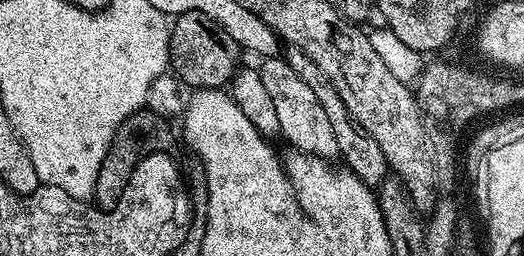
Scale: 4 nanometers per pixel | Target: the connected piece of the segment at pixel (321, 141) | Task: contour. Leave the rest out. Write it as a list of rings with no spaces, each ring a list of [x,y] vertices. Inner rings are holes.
[[[276,56],[264,59],[260,63],[259,71],[263,85],[267,88],[272,103],[275,104],[276,116],[279,116],[280,137],[286,138],[297,149],[294,151],[300,152],[302,155],[316,156],[322,160],[329,160],[329,157],[334,157],[337,154],[337,145],[335,144],[335,132],[331,132],[331,120],[327,120],[327,112],[323,112],[323,104],[319,104],[315,92],[311,92],[311,87],[304,80],[299,80],[295,68],[291,68],[291,64],[286,62],[284,57]]]

